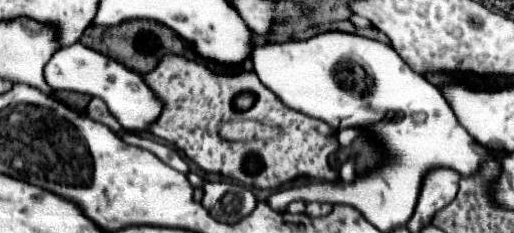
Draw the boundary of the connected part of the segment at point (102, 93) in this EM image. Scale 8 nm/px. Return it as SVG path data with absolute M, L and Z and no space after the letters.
M75 42L67 48L59 48L51 62L45 64L45 82L53 90L73 90L89 96L101 98L109 112L119 120L119 124L125 130L147 130L151 122L157 120L161 114L161 102L155 98L155 94L145 86L141 74L127 70L119 62Z

